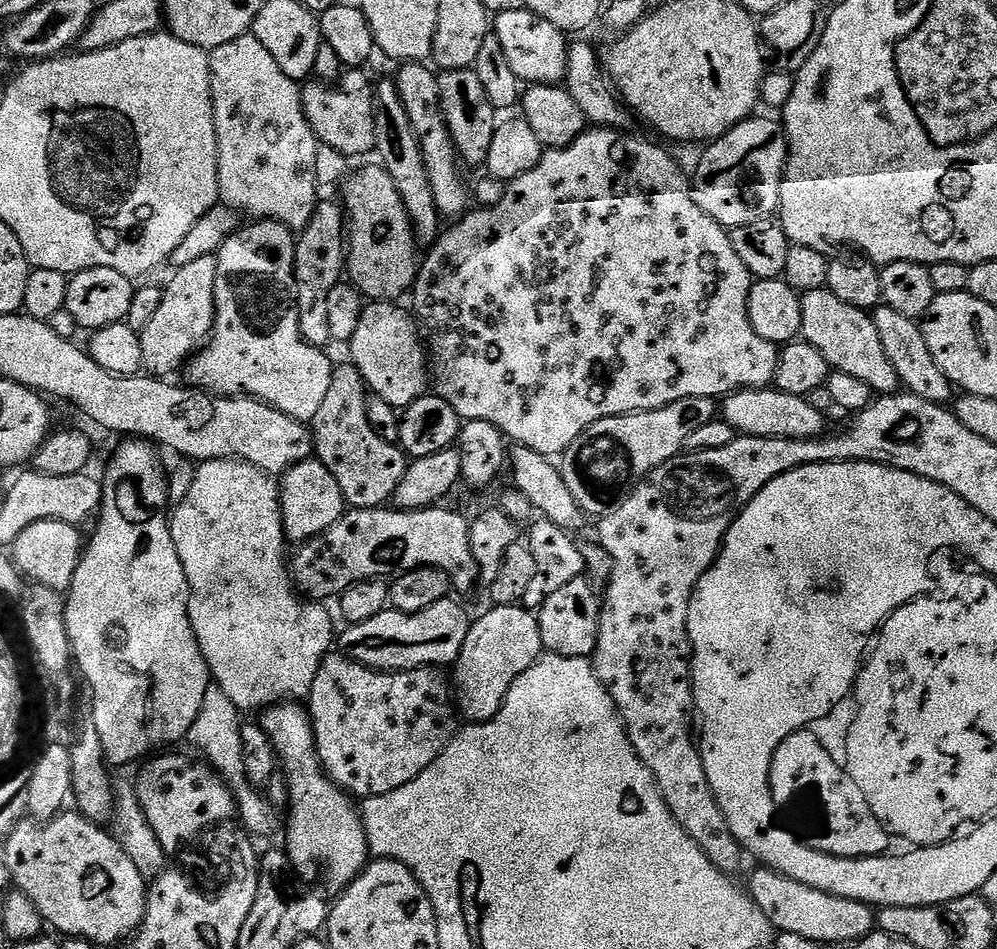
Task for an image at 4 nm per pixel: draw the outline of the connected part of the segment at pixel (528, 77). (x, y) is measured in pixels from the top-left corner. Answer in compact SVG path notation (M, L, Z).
M526 6L522 10L506 10L494 16L494 35L502 42L510 68L525 85L554 84L563 81L568 69L569 37L554 22L546 22Z

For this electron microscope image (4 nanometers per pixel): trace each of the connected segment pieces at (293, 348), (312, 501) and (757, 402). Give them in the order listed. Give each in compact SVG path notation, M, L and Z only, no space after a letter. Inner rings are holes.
M267 218L261 219L259 222L252 222L252 225L241 227L239 232L236 232L227 240L220 251L216 253L216 261L218 262L218 278L216 279L216 321L212 327L212 334L208 337L207 344L196 353L195 357L188 361L186 365L186 373L188 372L187 383L189 385L211 390L216 394L240 394L244 393L250 396L257 397L264 401L266 404L271 404L272 407L282 409L288 416L294 416L297 418L310 418L314 414L318 414L318 409L322 407L322 398L326 398L326 390L330 390L330 378L332 377L332 370L334 367L334 360L331 360L330 357L324 353L325 349L323 347L312 344L307 338L302 334L300 329L300 315L298 314L298 306L296 305L296 241L297 237L294 235L293 229L290 229L284 223L281 223L278 220L269 220Z
M319 462L298 464L279 477L280 513L284 523L284 534L293 545L299 546L326 532L334 522L338 522L346 511L344 495L338 482Z
M775 386L762 388L741 388L722 400L722 419L734 426L737 434L758 438L778 438L779 440L808 440L825 431L825 413L814 410L803 396L786 394Z

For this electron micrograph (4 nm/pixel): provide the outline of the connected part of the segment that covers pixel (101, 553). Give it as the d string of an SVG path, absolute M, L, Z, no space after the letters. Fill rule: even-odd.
M128 438L123 442L102 475L104 499L95 521L96 533L83 549L64 605L74 664L92 691L90 723L102 738L105 761L112 766L143 761L167 749L164 748L167 744L184 740L210 687L208 663L190 626L186 570L174 546L169 513L164 513L168 504L164 464L156 453L155 443L144 438Z

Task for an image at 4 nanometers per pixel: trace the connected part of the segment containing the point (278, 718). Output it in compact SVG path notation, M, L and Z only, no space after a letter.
M273 706L263 709L258 723L264 728L276 751L277 761L288 767L288 845L286 851L292 867L305 881L320 880L339 894L353 884L370 863L368 839L361 813L352 803L353 797L340 788L324 772L316 753L316 739L312 729L312 717L300 706Z

